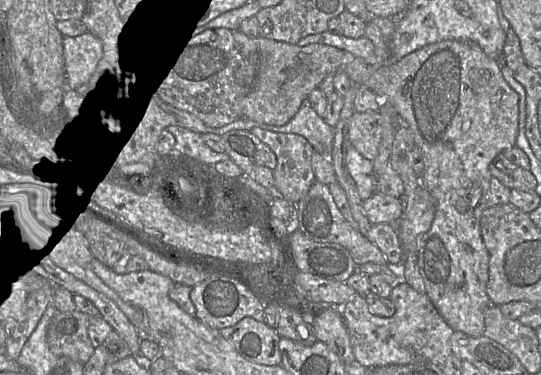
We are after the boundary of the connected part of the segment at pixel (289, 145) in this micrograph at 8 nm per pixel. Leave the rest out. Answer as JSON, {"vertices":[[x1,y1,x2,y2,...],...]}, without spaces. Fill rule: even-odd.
{"vertices":[[259,127,252,128,250,132,268,145,276,155,277,165,273,169,276,195,297,204,316,181,312,168,313,146,306,138,295,133,280,133]]}

